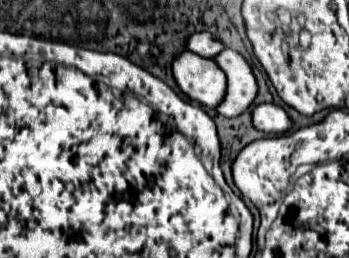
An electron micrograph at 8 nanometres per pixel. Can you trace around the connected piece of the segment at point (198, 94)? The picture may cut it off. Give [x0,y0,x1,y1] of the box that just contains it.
[171,51,227,107]

